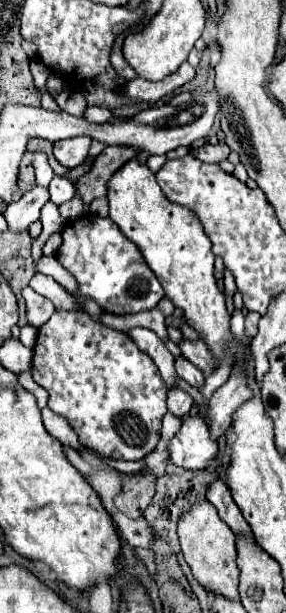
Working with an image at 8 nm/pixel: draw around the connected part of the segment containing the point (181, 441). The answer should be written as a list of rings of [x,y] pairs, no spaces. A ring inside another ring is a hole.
[[[185,417],[179,433],[169,441],[169,459],[185,469],[205,469],[219,455],[219,445],[211,439],[207,423],[197,417]]]

